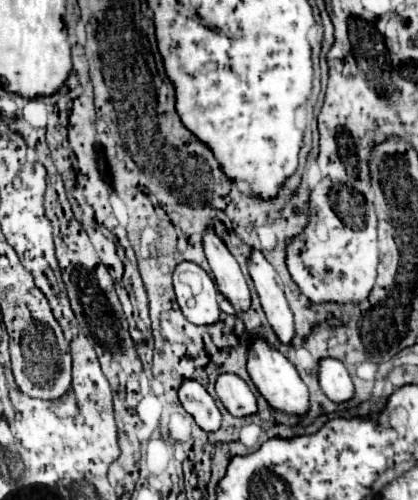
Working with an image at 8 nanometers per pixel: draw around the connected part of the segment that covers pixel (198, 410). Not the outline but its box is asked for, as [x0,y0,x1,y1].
[179,379,221,431]

